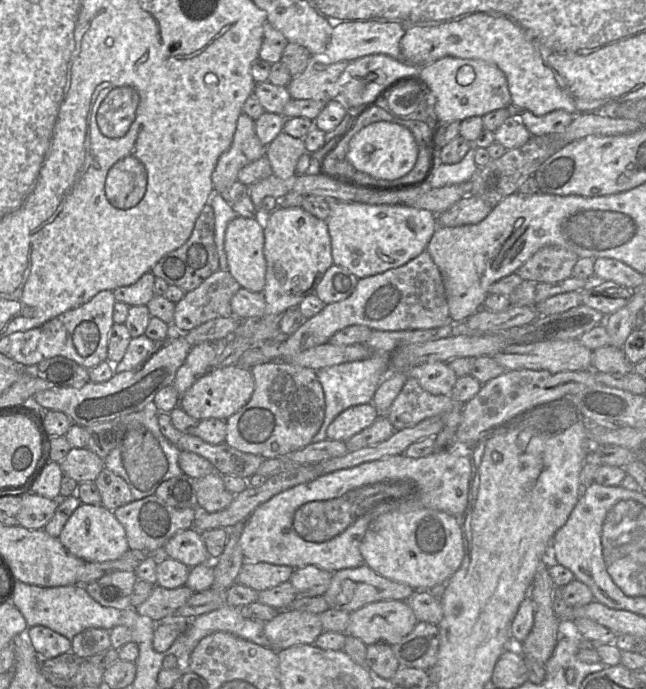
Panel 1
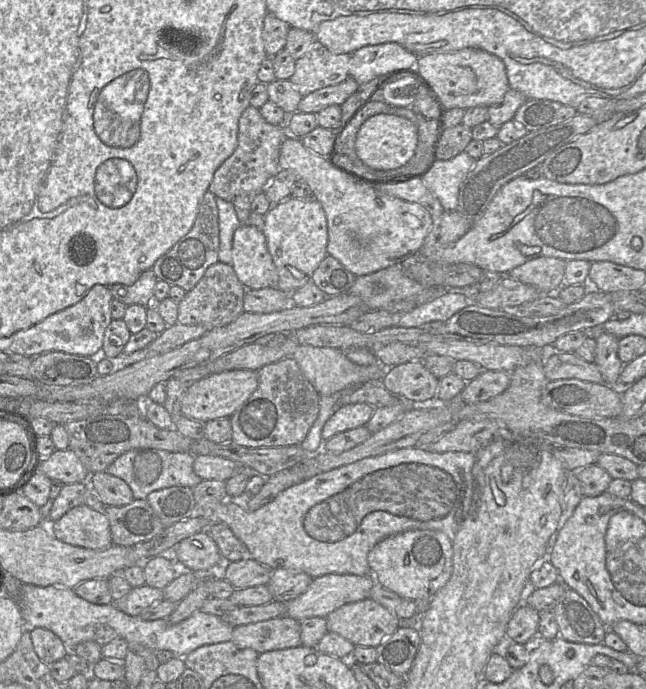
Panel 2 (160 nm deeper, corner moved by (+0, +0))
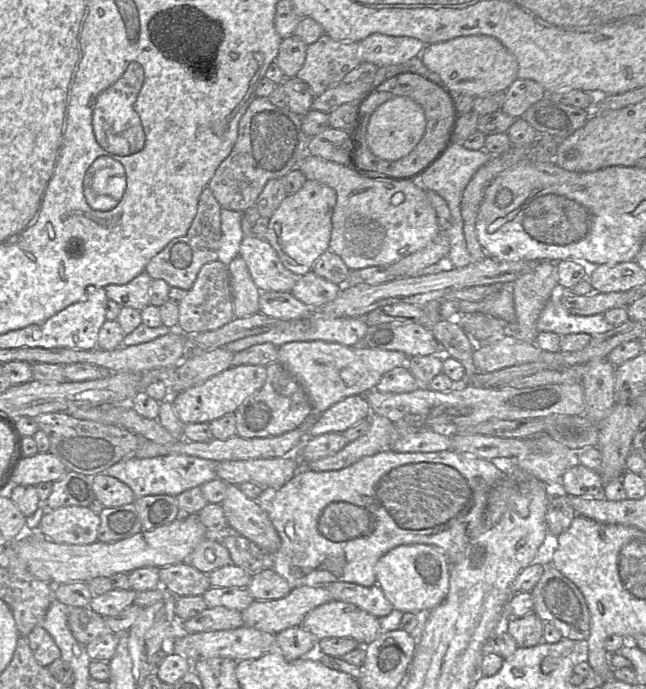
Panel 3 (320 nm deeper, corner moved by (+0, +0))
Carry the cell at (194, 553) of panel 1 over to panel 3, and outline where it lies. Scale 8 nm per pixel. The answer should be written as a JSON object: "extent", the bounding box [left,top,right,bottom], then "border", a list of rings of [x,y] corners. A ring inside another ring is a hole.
{"extent":[187,538,232,575],"border":[[[205,538],[194,548],[187,562],[208,575],[214,570],[232,564],[232,559],[220,539]]]}

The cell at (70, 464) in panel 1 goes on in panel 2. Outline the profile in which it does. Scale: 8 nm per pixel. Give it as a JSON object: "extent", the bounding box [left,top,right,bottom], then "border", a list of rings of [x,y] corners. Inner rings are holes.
{"extent":[34,449,90,484],"border":[[[56,449],[51,456],[42,456],[35,466],[34,475],[40,472],[51,480],[59,480],[64,484],[87,482],[90,477],[87,469],[70,449]]]}

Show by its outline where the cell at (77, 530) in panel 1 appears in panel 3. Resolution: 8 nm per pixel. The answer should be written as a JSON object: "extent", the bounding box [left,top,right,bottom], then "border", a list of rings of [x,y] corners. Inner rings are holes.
{"extent":[38,506,99,545],"border":[[[65,506],[46,510],[38,533],[57,544],[87,545],[97,541],[99,515],[88,507]]]}

